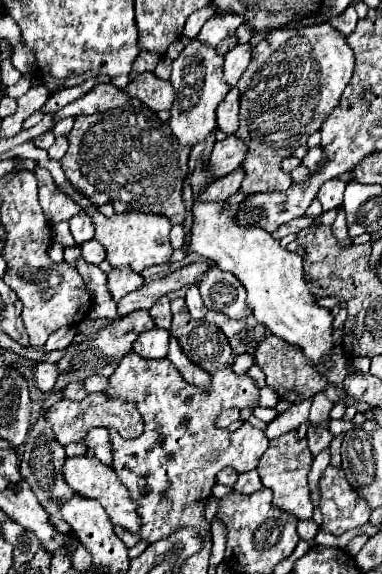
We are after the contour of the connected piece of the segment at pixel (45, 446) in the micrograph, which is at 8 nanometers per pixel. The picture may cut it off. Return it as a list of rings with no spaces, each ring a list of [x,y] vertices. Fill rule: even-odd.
[[[41,410],[41,414],[37,416],[37,420],[31,422],[31,430],[27,434],[27,442],[25,442],[25,448],[23,448],[23,460],[21,460],[21,476],[29,482],[29,486],[33,488],[33,492],[37,494],[39,502],[45,506],[45,510],[51,514],[51,522],[53,526],[57,526],[59,532],[69,532],[69,524],[63,522],[55,502],[51,500],[57,500],[57,498],[71,498],[75,492],[65,484],[63,480],[63,474],[61,474],[61,468],[63,468],[63,460],[65,460],[65,448],[59,446],[55,442],[55,436],[53,432],[49,430],[49,424],[45,422],[45,410]]]

